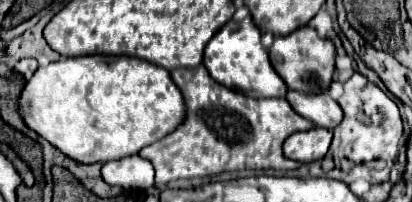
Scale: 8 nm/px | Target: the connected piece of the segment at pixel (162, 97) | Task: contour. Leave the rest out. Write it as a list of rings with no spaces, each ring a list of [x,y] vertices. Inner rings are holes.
[[[86,55],[60,59],[46,67],[38,67],[38,71],[22,87],[18,113],[28,129],[36,131],[58,151],[78,163],[90,165],[136,155],[142,147],[172,133],[172,129],[184,121],[184,99],[166,69],[124,55]]]

